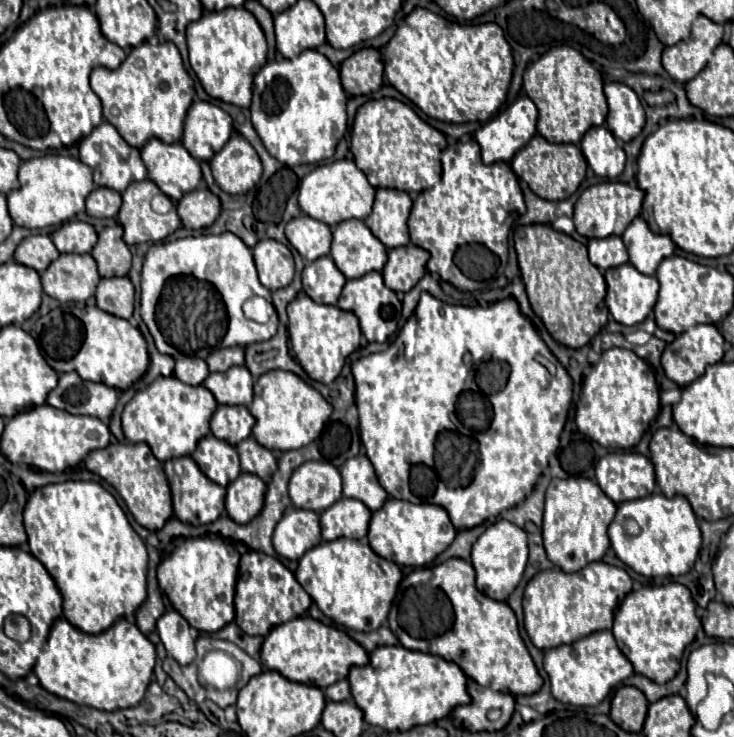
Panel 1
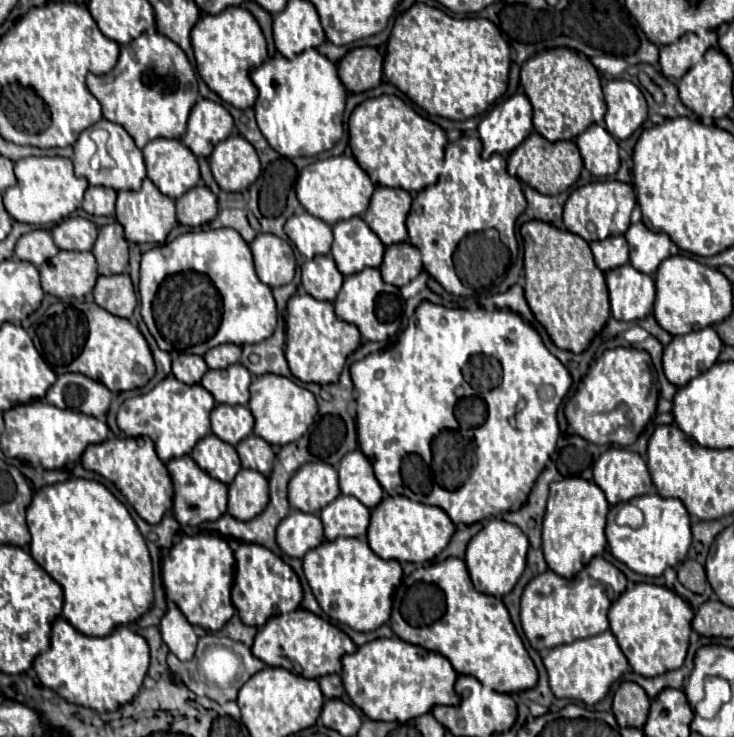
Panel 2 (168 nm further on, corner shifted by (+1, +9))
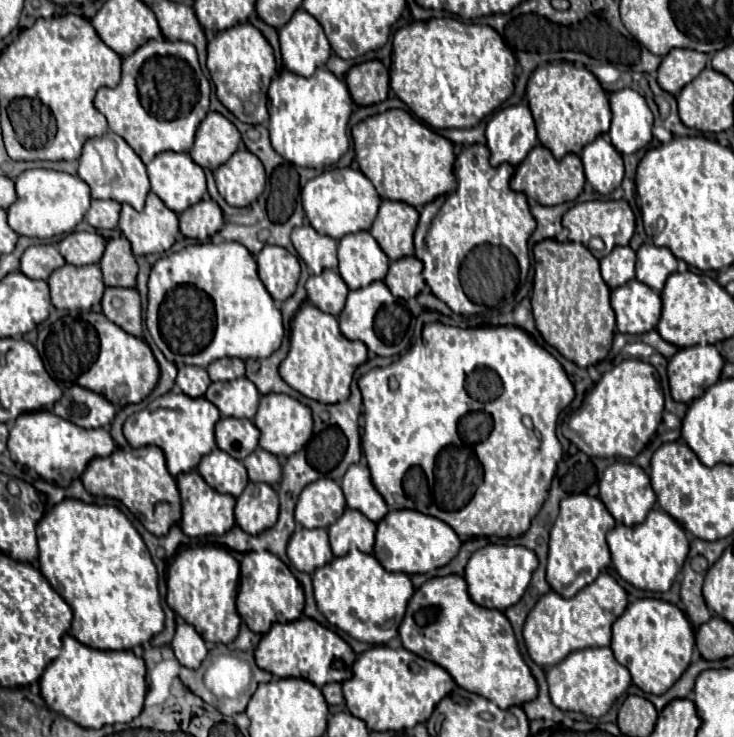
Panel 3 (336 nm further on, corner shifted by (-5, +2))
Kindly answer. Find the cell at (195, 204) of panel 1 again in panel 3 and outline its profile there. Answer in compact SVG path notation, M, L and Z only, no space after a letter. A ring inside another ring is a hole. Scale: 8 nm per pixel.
M209 197L201 199L197 205L191 205L179 215L179 229L185 237L191 239L213 237L223 225L225 221L221 207Z

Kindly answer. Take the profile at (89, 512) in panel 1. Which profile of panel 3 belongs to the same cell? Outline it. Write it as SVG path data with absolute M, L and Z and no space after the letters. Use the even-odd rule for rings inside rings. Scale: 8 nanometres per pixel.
M63 499L37 525L39 569L73 609L71 635L93 649L133 649L163 629L157 569L145 541L115 505Z

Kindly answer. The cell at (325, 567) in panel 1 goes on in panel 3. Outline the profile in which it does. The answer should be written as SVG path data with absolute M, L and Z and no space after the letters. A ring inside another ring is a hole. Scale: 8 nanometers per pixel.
M351 549L347 555L335 557L313 573L313 591L319 611L331 625L363 643L383 645L397 635L415 589L407 573L385 571L371 553Z

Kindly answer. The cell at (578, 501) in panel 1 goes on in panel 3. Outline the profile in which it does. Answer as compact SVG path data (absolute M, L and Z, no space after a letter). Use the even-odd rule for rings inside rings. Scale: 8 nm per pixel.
M573 493L561 499L559 517L555 519L551 529L549 561L547 561L547 581L553 591L561 593L563 597L573 597L577 591L581 591L585 585L597 579L601 569L605 569L611 561L605 535L613 527L615 519L599 497Z

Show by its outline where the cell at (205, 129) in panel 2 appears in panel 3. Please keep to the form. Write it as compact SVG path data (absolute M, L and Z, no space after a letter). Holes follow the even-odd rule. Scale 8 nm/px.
M209 111L197 129L195 145L189 155L203 169L215 171L237 151L239 141L241 133L237 127L221 113Z

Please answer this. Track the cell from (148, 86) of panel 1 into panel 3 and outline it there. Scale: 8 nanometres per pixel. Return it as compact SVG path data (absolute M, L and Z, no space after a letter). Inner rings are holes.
M147 41L137 51L123 59L123 75L117 87L103 87L95 95L95 107L107 117L109 129L121 135L143 163L149 163L161 151L183 151L187 153L193 145L197 125L209 111L209 81L201 73L197 51L185 41Z

